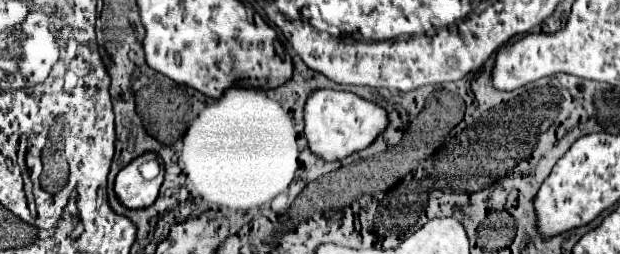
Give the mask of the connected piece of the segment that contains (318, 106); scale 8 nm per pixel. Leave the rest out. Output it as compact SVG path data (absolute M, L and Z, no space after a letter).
M321 89L313 92L304 106L304 134L309 141L309 151L327 163L343 161L345 157L367 149L389 127L389 113L355 93Z

